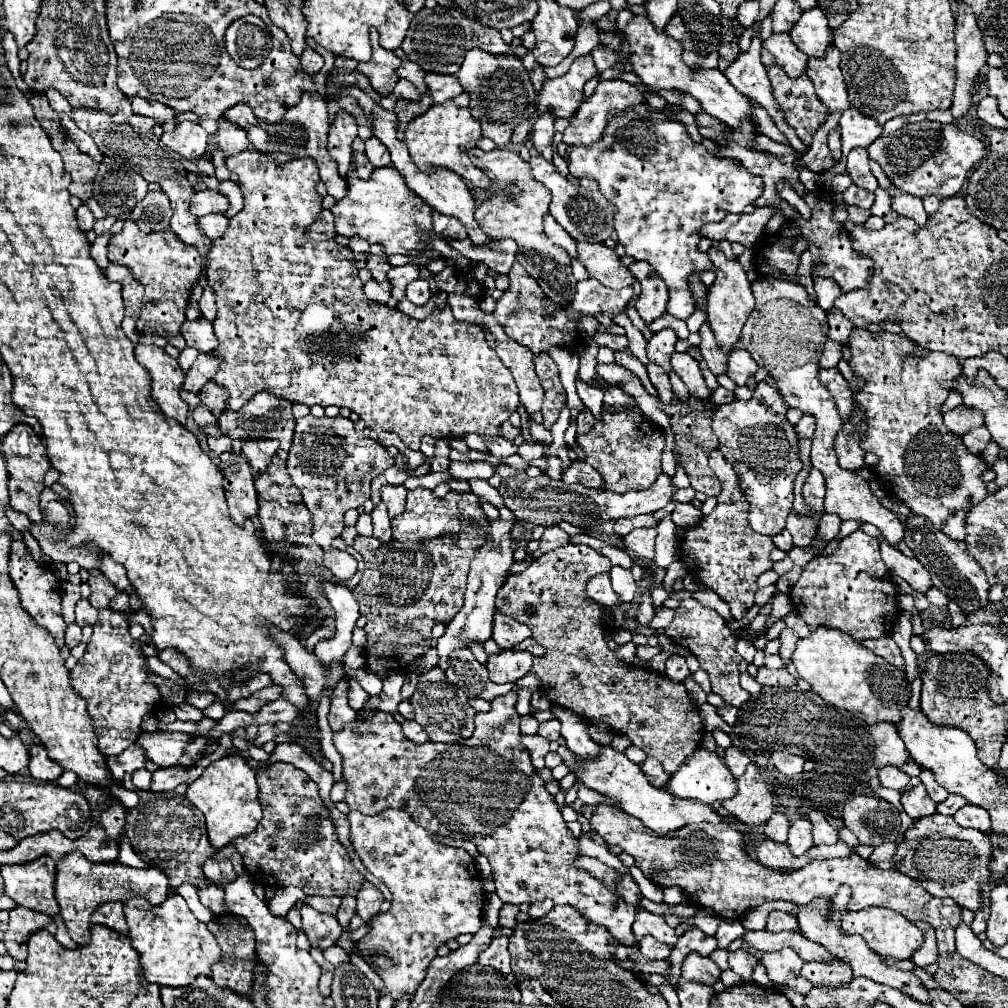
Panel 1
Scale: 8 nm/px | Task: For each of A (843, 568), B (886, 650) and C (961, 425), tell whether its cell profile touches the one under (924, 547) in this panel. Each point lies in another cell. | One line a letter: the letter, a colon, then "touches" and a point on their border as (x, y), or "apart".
A: apart
B: apart
C: apart

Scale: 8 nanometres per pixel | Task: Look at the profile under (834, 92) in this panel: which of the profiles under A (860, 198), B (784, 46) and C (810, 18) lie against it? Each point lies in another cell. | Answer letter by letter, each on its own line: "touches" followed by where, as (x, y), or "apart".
A: apart
B: touches (805, 66)
C: touches (824, 55)

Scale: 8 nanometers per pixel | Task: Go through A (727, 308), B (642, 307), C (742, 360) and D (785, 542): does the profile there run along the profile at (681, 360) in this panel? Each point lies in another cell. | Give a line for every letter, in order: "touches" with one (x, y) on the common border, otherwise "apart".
A: apart
B: apart
C: apart
D: apart

